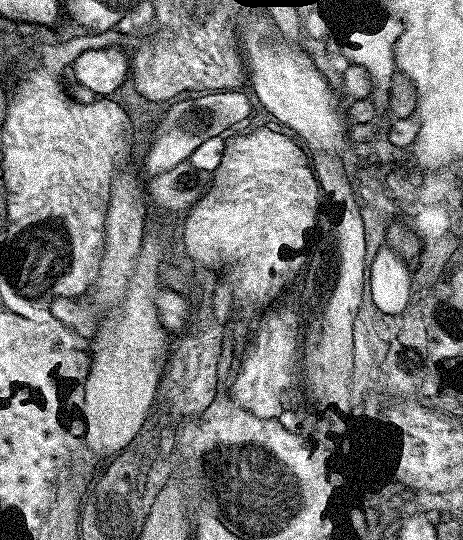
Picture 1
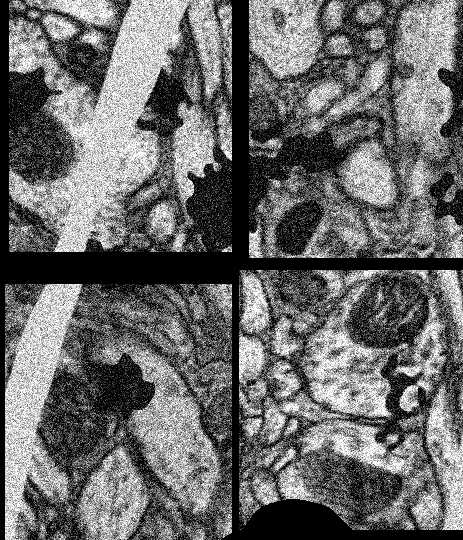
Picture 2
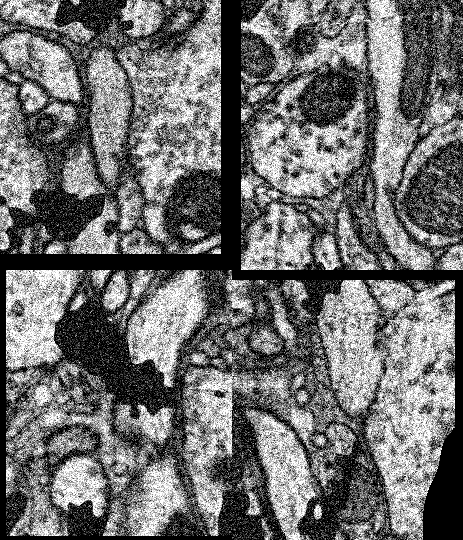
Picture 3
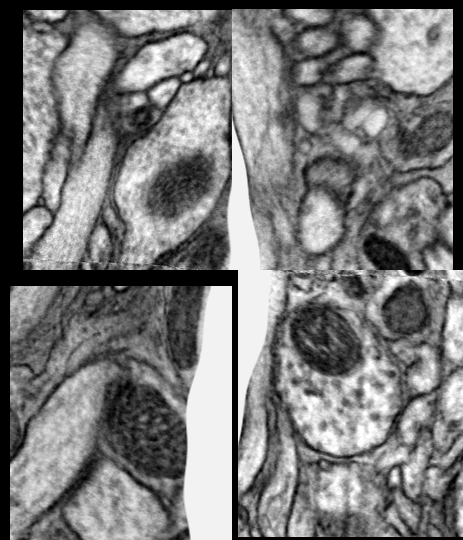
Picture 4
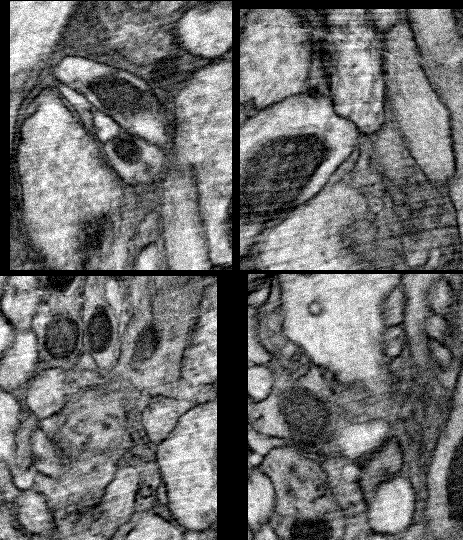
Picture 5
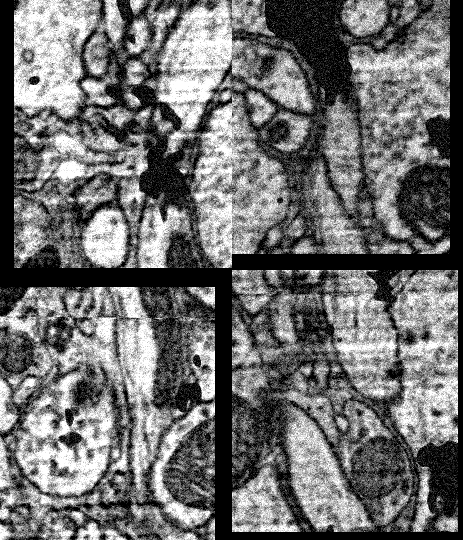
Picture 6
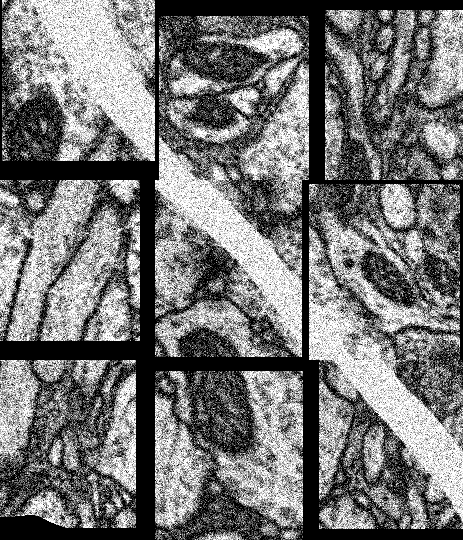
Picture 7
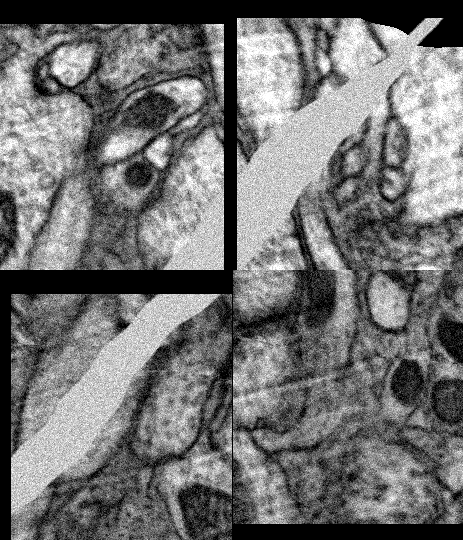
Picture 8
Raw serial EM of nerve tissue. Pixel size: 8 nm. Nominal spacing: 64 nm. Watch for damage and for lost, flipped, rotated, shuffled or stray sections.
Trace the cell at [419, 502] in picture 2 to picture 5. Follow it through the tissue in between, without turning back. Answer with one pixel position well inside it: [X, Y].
[122, 489]

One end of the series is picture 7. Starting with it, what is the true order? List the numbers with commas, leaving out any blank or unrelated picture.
7, 5, 8, 1, 6, 3, 4, 2

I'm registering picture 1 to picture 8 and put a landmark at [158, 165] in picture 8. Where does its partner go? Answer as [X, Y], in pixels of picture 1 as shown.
[206, 168]

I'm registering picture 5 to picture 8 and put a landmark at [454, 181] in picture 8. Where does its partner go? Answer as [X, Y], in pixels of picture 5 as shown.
[327, 333]

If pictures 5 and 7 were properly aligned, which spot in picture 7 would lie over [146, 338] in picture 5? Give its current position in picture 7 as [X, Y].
[382, 269]

